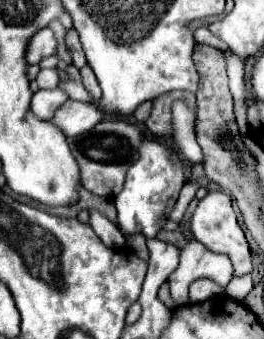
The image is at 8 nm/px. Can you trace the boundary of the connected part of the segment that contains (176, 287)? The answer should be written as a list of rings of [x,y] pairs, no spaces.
[[[191,240],[183,250],[181,250],[181,262],[175,272],[169,274],[169,290],[175,306],[189,304],[187,288],[193,280],[197,278],[209,278],[221,288],[225,288],[231,280],[233,266],[231,260],[223,254],[215,254],[197,240]]]

